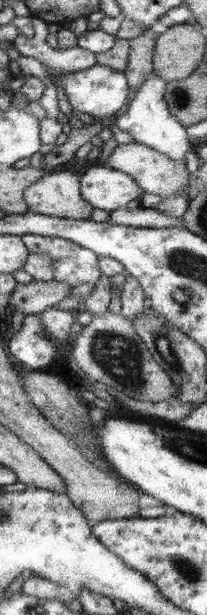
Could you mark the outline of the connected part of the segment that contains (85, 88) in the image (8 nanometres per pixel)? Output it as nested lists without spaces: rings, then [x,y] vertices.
[[[98,64],[86,70],[65,72],[61,78],[61,86],[73,110],[86,112],[93,118],[102,118],[104,120],[108,120],[110,116],[116,114],[124,106],[129,94],[129,82],[123,72]]]

